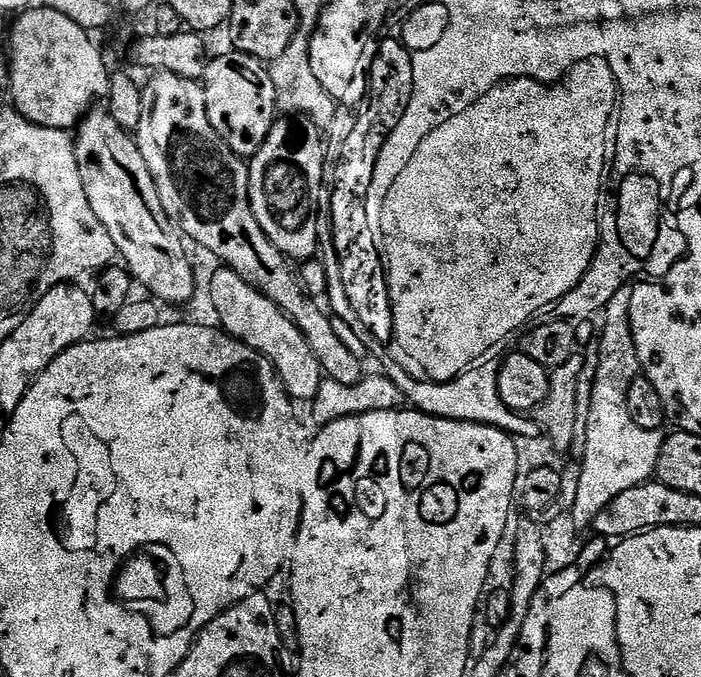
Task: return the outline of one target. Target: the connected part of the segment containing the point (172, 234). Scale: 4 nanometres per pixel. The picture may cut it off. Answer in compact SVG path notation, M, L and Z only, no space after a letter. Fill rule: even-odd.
M89 111L88 115L80 121L78 131L74 136L76 157L86 190L86 198L90 198L90 206L94 214L98 214L102 226L106 226L110 238L114 239L117 253L122 260L123 258L126 260L125 265L132 278L139 285L141 283L149 291L147 293L157 301L169 305L183 305L184 268L189 264L189 259L184 256L183 244L176 239L177 229L173 221L168 219L168 214L162 206L154 178L140 152L140 145L129 134L129 131L114 120L109 111L96 111Z

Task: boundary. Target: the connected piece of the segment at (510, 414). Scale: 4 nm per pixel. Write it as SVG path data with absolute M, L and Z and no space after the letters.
M492 358L485 359L453 380L421 378L411 367L408 368L403 368L396 360L388 360L382 372L394 382L394 386L398 386L405 401L413 409L425 412L427 416L441 416L444 420L465 420L471 424L489 424L492 428L500 428L509 436L519 438L521 441L522 439L536 440L540 432L542 436L542 425L539 420L531 415L512 411L500 397L500 369L496 360L494 362Z

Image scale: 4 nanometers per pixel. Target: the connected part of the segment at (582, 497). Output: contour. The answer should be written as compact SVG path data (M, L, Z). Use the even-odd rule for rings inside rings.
M620 291L603 309L602 316L605 316L604 333L598 338L600 361L597 376L593 380L582 478L571 509L581 530L591 529L598 514L602 514L602 510L606 510L606 506L610 506L618 494L626 494L626 490L634 490L634 486L649 483L653 479L665 438L663 431L646 430L638 426L634 418L630 418L628 391L642 372L632 333L630 292Z

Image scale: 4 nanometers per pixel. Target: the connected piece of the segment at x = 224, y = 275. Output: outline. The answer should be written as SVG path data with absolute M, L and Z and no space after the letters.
M220 266L212 276L212 304L220 319L219 327L235 340L241 340L254 351L262 353L276 368L284 389L293 401L311 401L322 379L320 363L314 350L310 350L310 342L306 342L302 330L298 330L296 323L274 301L250 286L234 269Z

